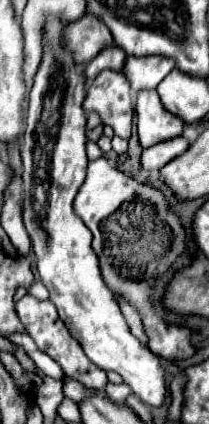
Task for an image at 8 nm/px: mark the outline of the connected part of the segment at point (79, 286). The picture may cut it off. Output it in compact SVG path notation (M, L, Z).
M49 19L43 37L43 61L29 95L27 131L23 135L23 225L31 237L37 257L37 273L49 289L49 299L59 317L79 341L85 355L101 369L115 371L133 393L151 407L161 407L167 395L167 371L155 353L131 335L115 295L103 283L99 261L91 249L91 231L73 211L73 199L83 185L87 171L85 155L85 111L83 97L87 83L83 67L73 63L73 55L61 45L65 23Z

